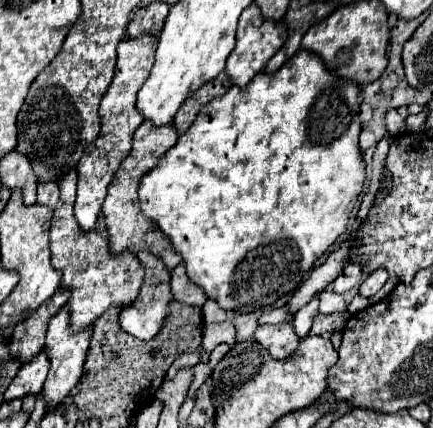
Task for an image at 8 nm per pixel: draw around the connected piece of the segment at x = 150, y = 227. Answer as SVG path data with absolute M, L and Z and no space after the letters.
M144 120L140 128L134 132L132 150L126 156L126 160L120 164L118 172L114 174L114 180L108 186L108 196L102 204L102 214L106 220L108 238L110 238L110 254L120 256L120 252L138 254L140 250L148 250L154 256L160 256L160 260L166 264L170 272L182 262L182 258L174 252L170 240L166 240L166 236L158 230L158 226L152 224L148 218L144 218L138 206L138 184L140 184L140 178L146 172L150 172L158 164L158 160L176 144L176 140L178 140L178 132L174 130L172 124L154 128L148 120Z

